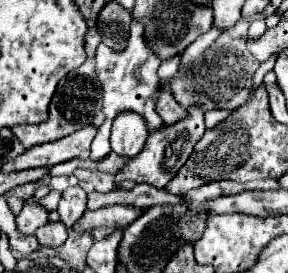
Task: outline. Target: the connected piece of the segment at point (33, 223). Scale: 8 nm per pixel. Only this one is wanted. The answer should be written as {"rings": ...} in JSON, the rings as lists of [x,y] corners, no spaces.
{"rings":[[[24,203],[20,215],[16,215],[16,225],[24,235],[32,235],[46,221],[48,221],[48,211],[40,203]]]}

